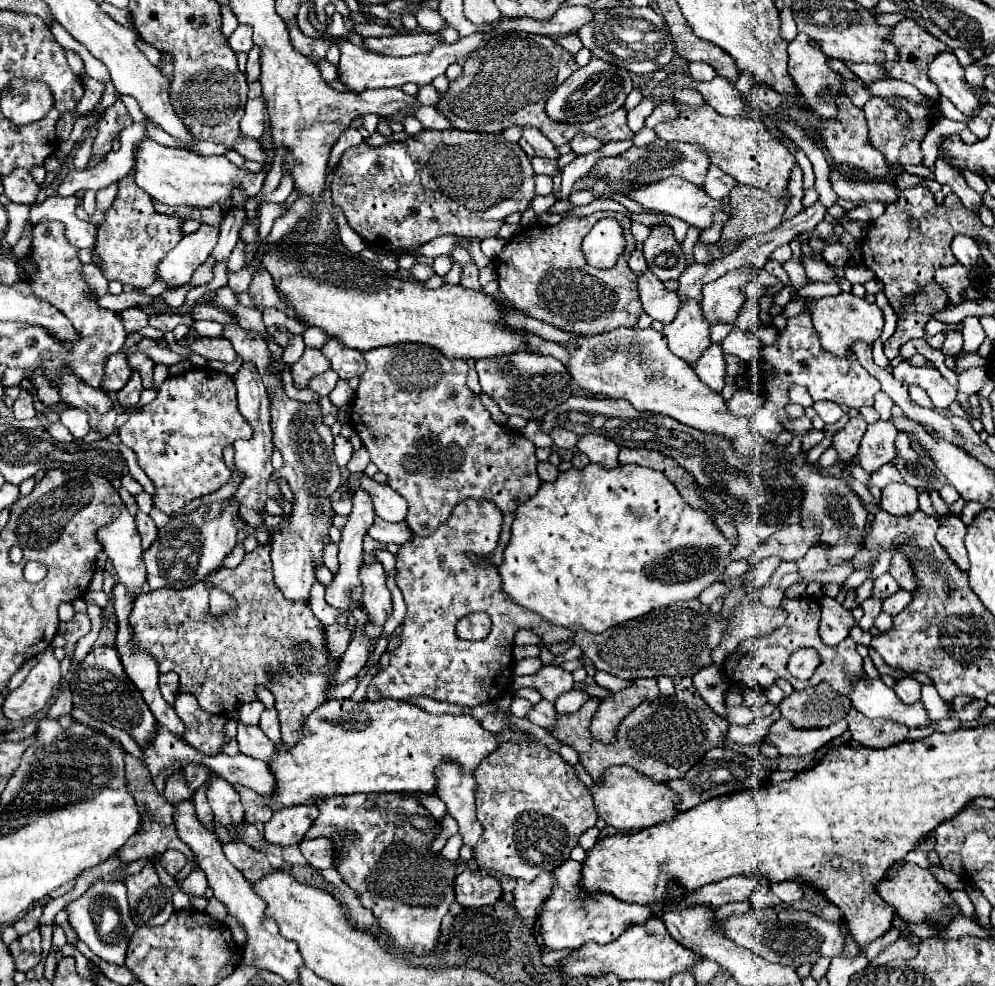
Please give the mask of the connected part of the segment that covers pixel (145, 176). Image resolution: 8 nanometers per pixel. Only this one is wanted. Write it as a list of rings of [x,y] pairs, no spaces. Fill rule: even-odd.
[[[145,139],[137,147],[135,157],[135,183],[145,189],[151,199],[163,205],[191,205],[191,207],[211,207],[221,205],[225,211],[231,207],[231,197],[235,189],[243,189],[245,197],[255,197],[265,183],[267,173],[261,169],[259,173],[247,171],[231,163],[227,157],[203,157],[185,149],[163,147],[151,139]]]

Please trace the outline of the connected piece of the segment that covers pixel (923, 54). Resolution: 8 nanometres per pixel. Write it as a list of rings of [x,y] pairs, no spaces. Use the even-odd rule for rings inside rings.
[[[903,19],[893,27],[891,41],[899,47],[899,61],[885,63],[883,67],[891,73],[893,79],[907,81],[929,99],[939,101],[937,87],[927,79],[927,65],[937,53],[945,51],[947,45],[943,45],[943,41],[935,41],[931,33],[923,31],[911,19]]]

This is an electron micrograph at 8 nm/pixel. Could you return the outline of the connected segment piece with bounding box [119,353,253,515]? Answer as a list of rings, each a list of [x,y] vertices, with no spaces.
[[[129,353],[127,357],[129,357],[131,369],[141,373],[143,387],[155,389],[157,397],[149,405],[139,407],[133,415],[129,415],[127,423],[119,429],[119,437],[121,437],[121,443],[125,443],[127,447],[135,451],[139,467],[155,483],[155,489],[157,489],[157,495],[153,499],[155,507],[173,515],[177,509],[185,507],[193,499],[201,499],[217,491],[225,483],[229,483],[231,475],[223,463],[223,449],[233,445],[237,439],[251,439],[253,429],[251,429],[251,423],[239,413],[237,391],[235,391],[235,383],[231,375],[213,371],[209,367],[203,367],[203,369],[193,367],[179,375],[169,375],[161,385],[155,385],[153,383],[153,367],[155,367],[153,361],[143,353]]]

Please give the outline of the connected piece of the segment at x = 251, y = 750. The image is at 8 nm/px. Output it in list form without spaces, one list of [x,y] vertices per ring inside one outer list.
[[[239,723],[237,741],[239,751],[253,759],[271,761],[271,757],[275,757],[275,743],[261,731],[261,727],[247,727]]]

